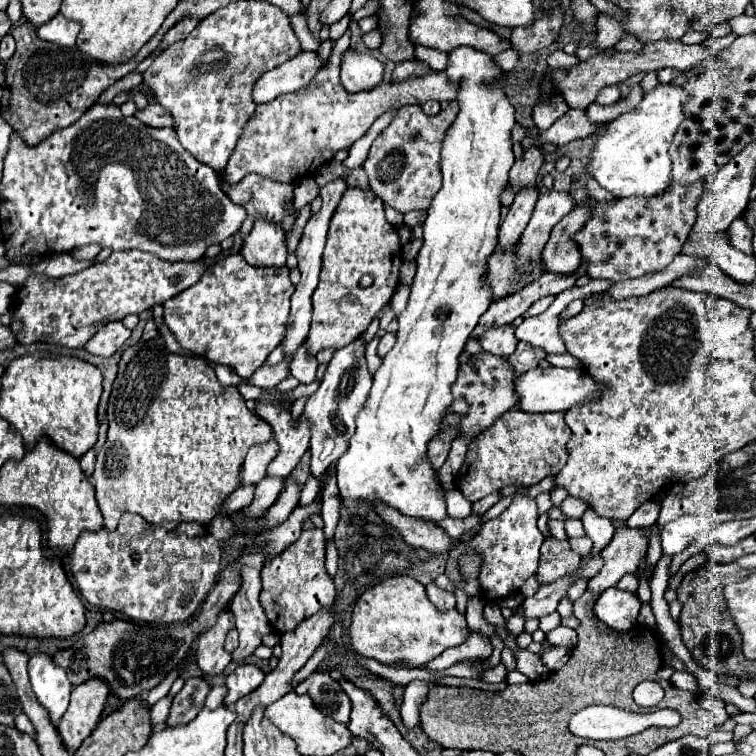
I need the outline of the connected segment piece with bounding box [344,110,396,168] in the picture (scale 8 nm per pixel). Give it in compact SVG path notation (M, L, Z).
M396 110L386 112L384 116L376 118L376 122L370 126L370 130L368 130L360 140L356 140L356 142L352 144L350 156L344 160L344 164L346 164L348 168L358 168L358 166L364 164L364 160L366 160L366 156L368 156L368 150L370 150L370 146L372 146L372 142L374 142L374 138L382 132L382 128L388 126L388 122L392 120L392 114L396 114Z

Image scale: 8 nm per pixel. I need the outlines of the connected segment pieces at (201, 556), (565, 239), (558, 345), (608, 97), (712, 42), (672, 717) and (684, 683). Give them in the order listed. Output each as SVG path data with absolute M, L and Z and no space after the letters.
M124 514L120 518L118 530L114 532L102 528L100 532L80 534L70 556L70 570L82 598L92 606L120 612L136 622L176 624L190 620L198 612L200 604L216 582L216 576L220 572L220 558L220 544L204 524L184 522L176 530L162 534L160 526L146 524L144 518L136 514Z
M580 204L568 216L564 216L560 224L552 228L550 240L542 250L542 262L546 272L568 276L580 268L582 260L576 244L572 244L572 232L576 232L576 228L580 228L580 224L584 224L586 218L588 218L588 208Z
M590 280L586 286L578 288L572 286L570 290L564 290L560 296L556 296L556 300L552 302L552 306L542 312L540 316L528 318L524 320L518 328L516 328L516 338L522 342L528 342L532 346L542 348L548 354L564 354L564 340L558 334L558 316L560 312L576 298L588 298L590 294L596 292L604 292L604 288L610 288L608 280Z
M610 86L606 90L602 90L596 98L596 104L614 104L620 100L620 88L618 86Z
M731 33L730 35L722 38L707 38L702 44L708 47L712 52L718 52L728 47L736 38L736 34Z
M592 704L582 708L580 712L576 712L570 722L568 722L568 730L574 736L580 738L590 738L590 740L618 740L618 738L626 738L632 734L638 734L650 726L676 726L680 722L680 714L672 712L672 710L656 710L656 712L648 712L648 714L634 714L616 706L602 706L602 704Z
M674 672L670 680L672 680L672 684L674 684L676 688L682 688L682 690L690 690L692 693L700 692L696 678L694 678L692 674L688 674L688 672Z

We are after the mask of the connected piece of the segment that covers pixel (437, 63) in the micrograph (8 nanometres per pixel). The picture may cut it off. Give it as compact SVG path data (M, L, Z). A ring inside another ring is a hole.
M414 46L416 57L426 62L434 71L443 71L448 63L448 56L445 52L436 52L432 48Z

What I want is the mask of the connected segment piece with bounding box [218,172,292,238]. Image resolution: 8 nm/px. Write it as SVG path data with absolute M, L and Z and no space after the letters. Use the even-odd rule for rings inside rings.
M218 172L218 176L220 176L220 186L226 192L226 196L234 204L242 206L248 214L248 220L244 220L244 224L240 228L242 238L252 230L254 220L260 216L280 224L280 220L284 218L284 204L292 202L290 184L280 184L280 182L268 180L258 174L244 176L240 180L240 184L228 184L222 178L222 172Z

